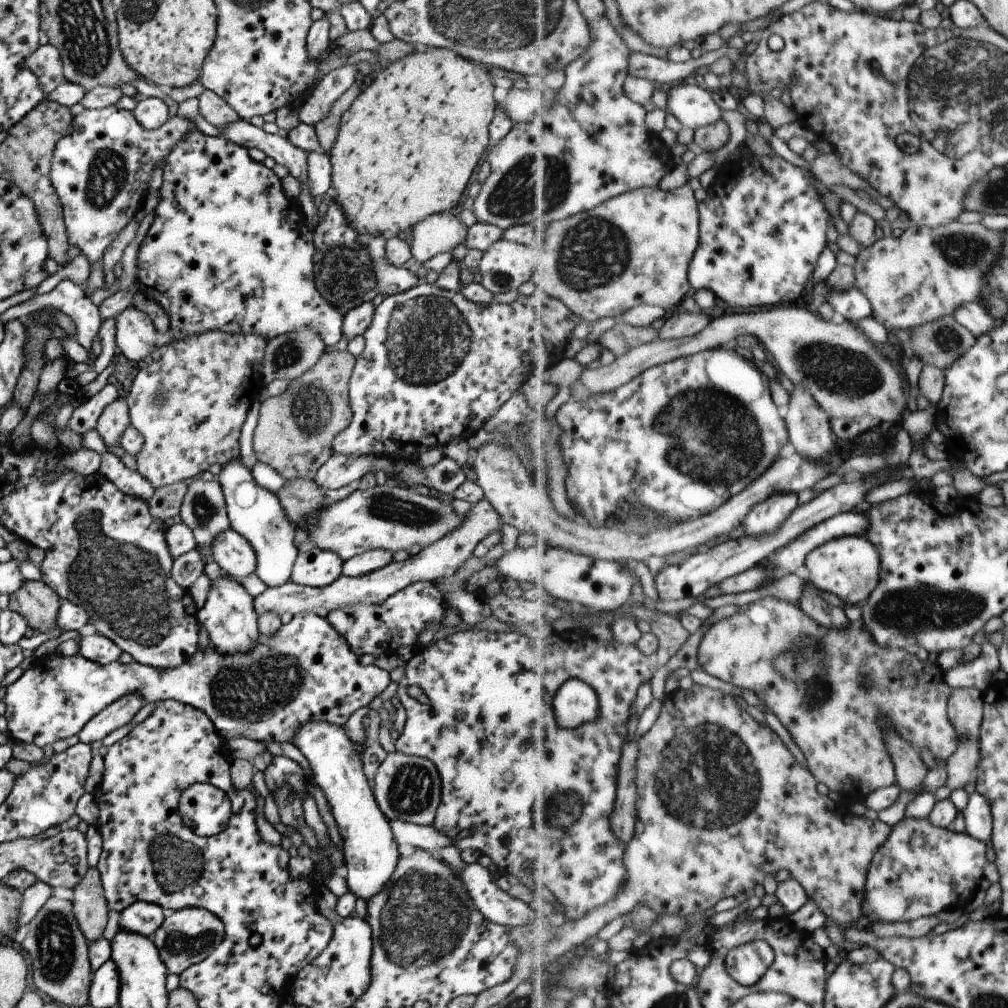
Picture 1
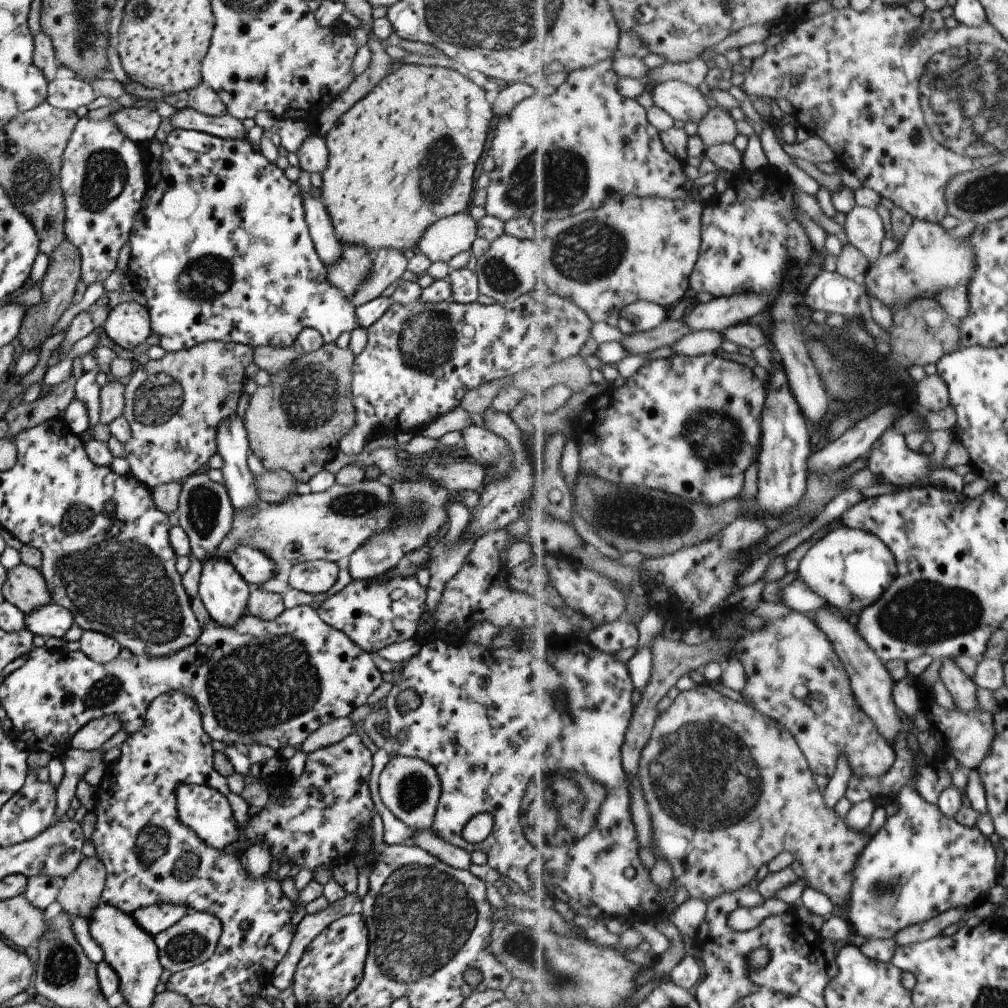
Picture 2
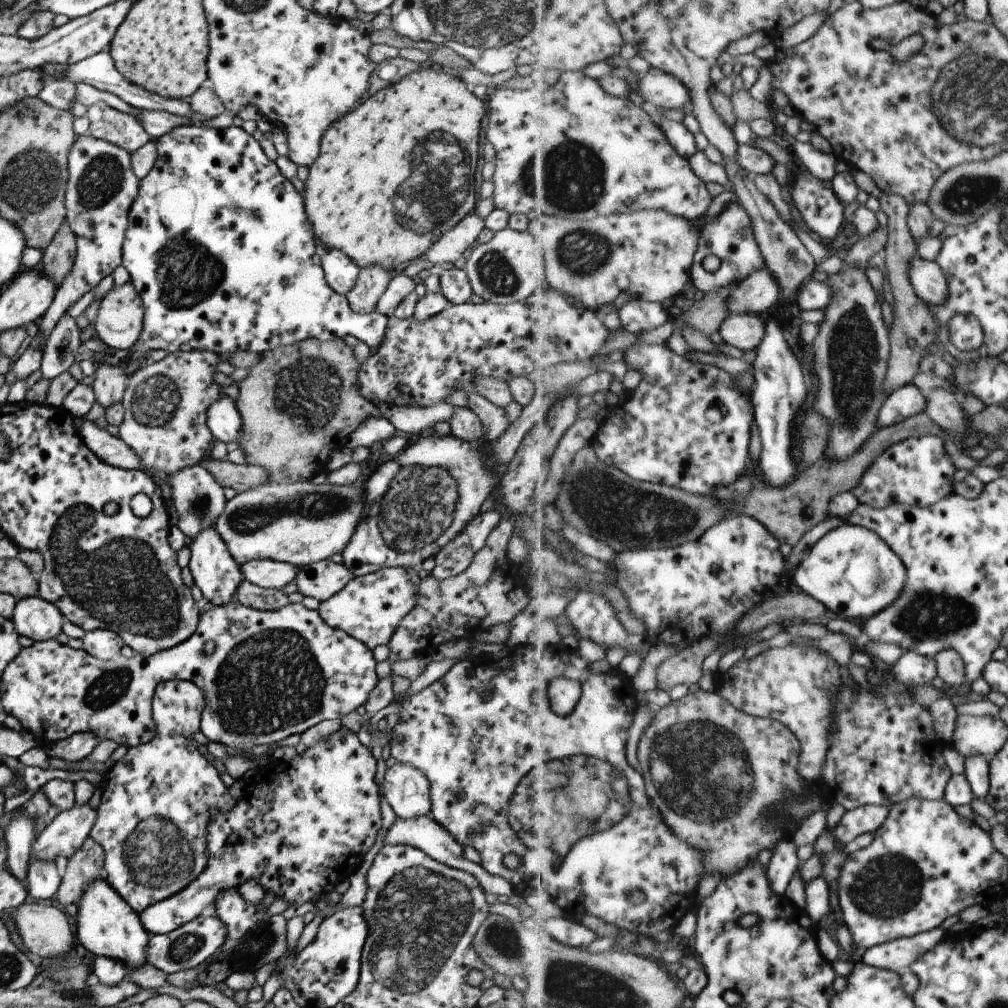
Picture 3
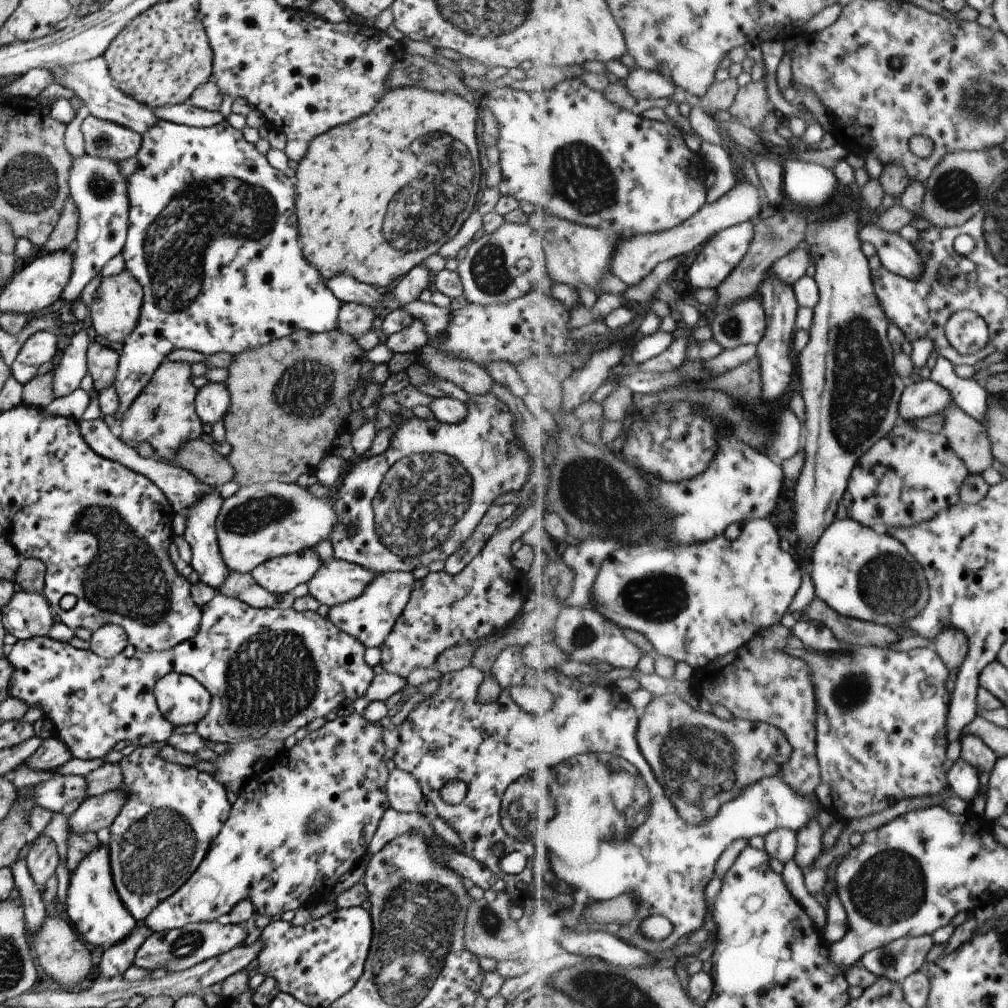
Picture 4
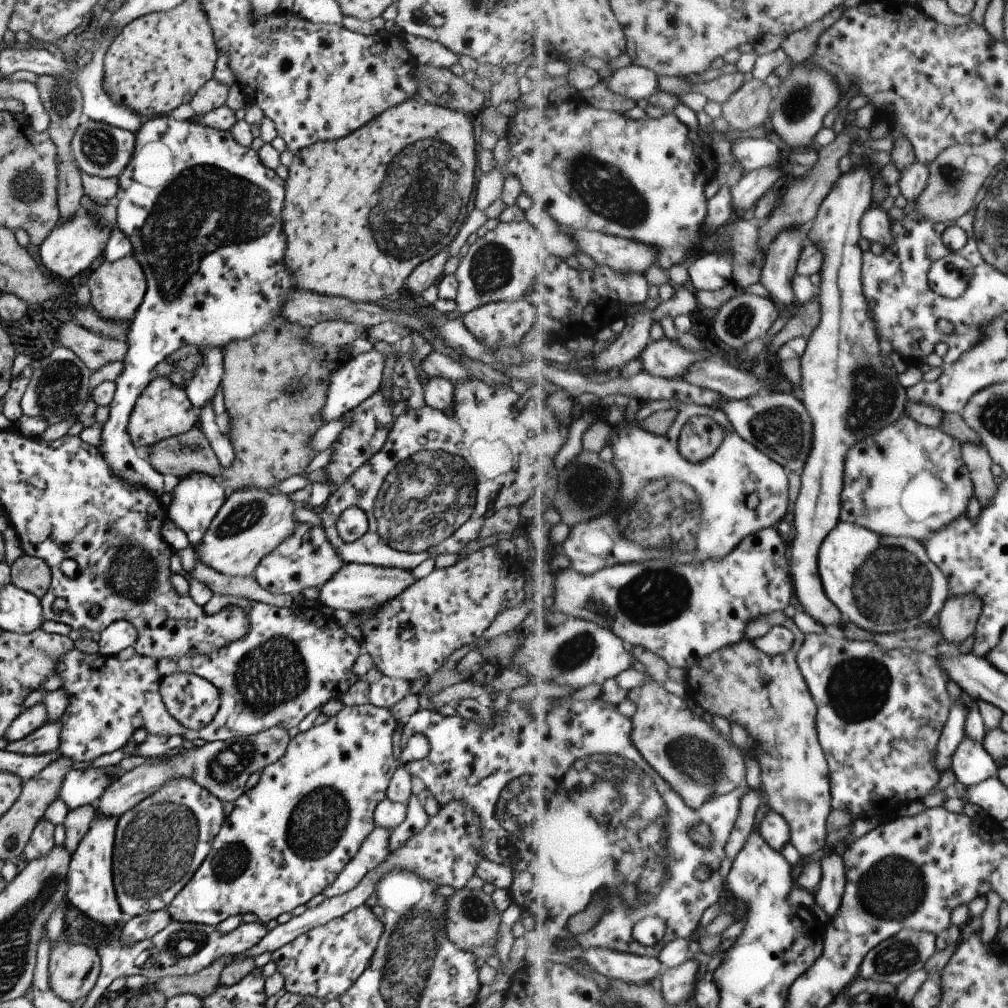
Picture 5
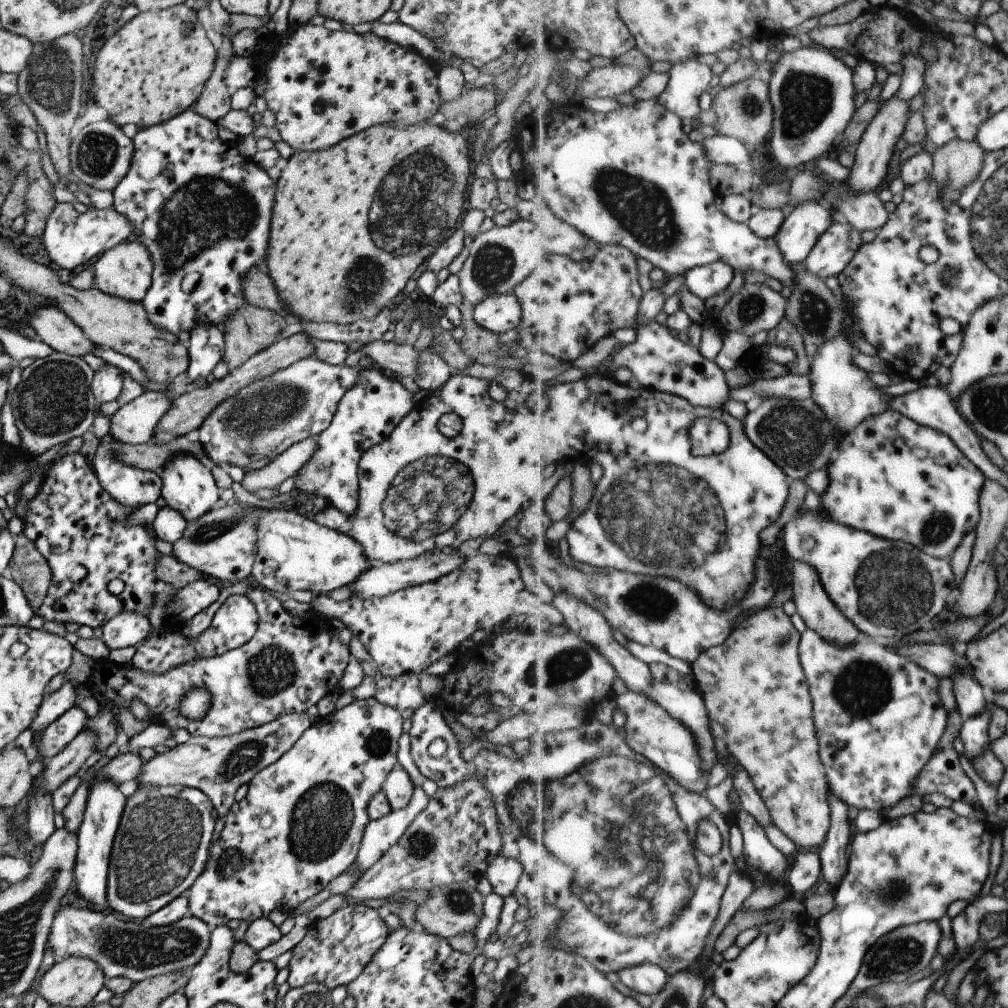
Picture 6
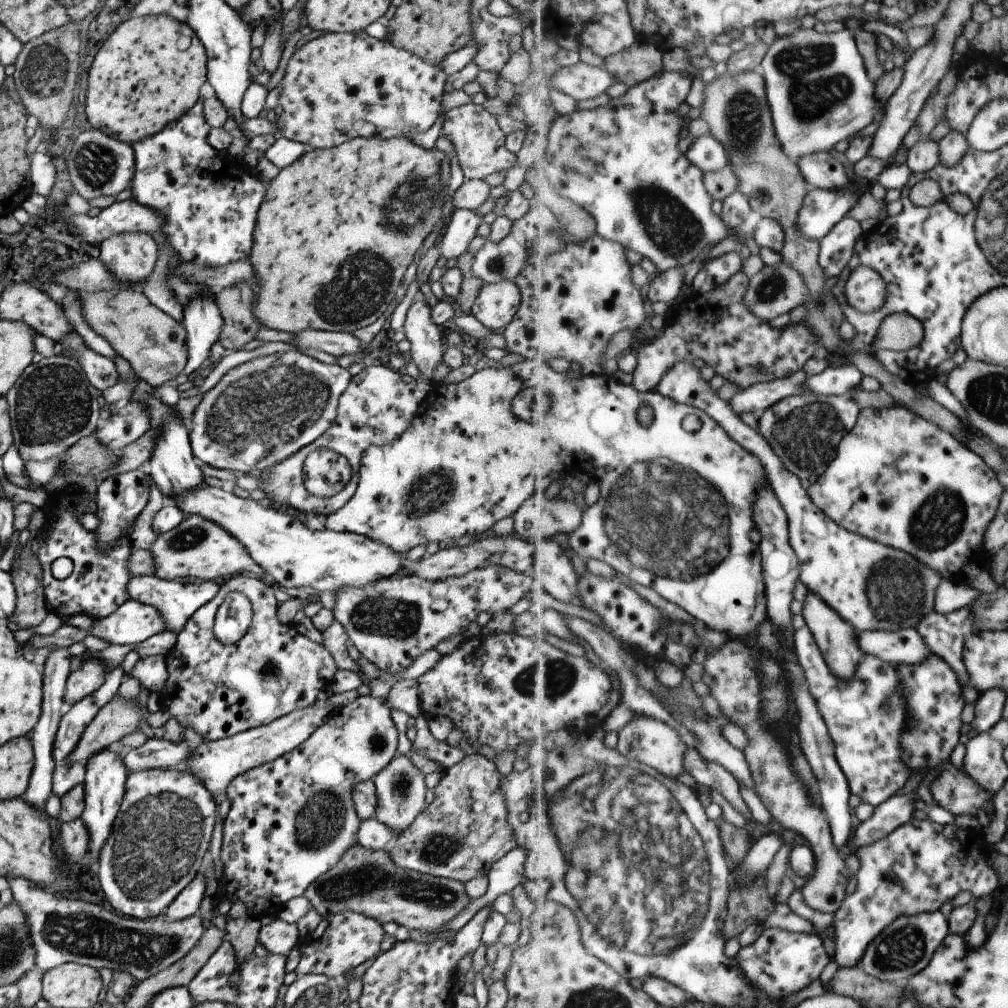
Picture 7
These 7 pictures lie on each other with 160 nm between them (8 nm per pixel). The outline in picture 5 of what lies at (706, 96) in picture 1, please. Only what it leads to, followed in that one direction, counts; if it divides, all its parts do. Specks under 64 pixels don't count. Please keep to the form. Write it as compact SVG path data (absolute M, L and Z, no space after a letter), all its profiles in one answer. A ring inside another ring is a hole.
M633 62L614 71L605 82L612 91L635 101L648 99L659 88L658 74Z

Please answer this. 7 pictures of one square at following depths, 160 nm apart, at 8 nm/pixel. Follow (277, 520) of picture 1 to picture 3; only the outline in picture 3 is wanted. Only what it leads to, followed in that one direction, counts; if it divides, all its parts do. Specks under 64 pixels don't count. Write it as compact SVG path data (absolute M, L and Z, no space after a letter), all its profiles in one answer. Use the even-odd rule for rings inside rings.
M229 397L214 400L205 413L206 425L213 440L234 447L240 431L241 421L234 402Z

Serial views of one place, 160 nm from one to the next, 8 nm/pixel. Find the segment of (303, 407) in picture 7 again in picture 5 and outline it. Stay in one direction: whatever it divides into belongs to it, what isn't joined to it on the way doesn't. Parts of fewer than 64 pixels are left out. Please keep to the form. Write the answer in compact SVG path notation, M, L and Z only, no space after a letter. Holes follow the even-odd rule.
M372 348L366 353L361 353L354 357L350 356L345 364L330 372L326 388L326 401L320 410L322 424L339 419L342 414L346 414L347 410L355 408L355 406L363 402L369 395L380 390L379 382L381 380L383 360L388 355L381 356L381 354Z

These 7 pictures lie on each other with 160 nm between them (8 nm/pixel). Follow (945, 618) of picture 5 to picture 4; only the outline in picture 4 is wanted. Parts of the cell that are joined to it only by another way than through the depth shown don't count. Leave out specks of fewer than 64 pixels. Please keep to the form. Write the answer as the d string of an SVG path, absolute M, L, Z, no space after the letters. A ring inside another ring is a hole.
M957 628L947 629L939 633L933 642L938 655L951 671L953 668L960 668L965 662L970 645L965 631Z

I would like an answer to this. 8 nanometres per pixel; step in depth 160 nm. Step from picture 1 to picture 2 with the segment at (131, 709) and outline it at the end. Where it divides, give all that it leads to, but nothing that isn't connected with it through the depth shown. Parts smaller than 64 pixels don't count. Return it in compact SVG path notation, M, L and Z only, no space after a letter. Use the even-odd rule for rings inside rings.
M112 715L90 720L84 724L73 736L69 744L72 749L92 751L98 749L113 733L120 729L120 724Z

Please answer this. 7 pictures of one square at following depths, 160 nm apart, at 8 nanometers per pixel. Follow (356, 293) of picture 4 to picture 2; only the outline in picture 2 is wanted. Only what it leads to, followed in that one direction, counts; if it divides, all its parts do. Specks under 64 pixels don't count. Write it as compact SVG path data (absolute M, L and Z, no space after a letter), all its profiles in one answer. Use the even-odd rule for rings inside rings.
M300 170L299 178L295 184L302 196L304 208L304 219L308 228L308 235L313 243L315 252L319 260L327 267L332 267L341 258L342 246L336 239L334 230L329 220L329 215L325 210L321 199L311 198L307 190L312 185L309 183L308 173Z

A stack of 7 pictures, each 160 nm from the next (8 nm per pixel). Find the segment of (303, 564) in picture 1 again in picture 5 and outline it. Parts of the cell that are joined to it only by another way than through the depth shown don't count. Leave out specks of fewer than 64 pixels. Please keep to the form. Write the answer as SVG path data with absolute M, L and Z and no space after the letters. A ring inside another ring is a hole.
M345 563L318 588L318 600L333 610L343 609L355 614L391 600L415 581L410 571L405 569Z

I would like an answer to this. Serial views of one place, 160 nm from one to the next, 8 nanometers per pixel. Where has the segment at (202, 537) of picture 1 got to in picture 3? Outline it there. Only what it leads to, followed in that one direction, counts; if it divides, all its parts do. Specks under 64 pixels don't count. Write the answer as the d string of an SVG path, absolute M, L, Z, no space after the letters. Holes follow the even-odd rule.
M200 463L171 474L151 473L150 477L155 484L166 483L169 487L170 504L173 504L178 518L176 525L184 536L192 539L203 528L214 526L214 520L221 514L226 500L223 497L223 487L215 482Z

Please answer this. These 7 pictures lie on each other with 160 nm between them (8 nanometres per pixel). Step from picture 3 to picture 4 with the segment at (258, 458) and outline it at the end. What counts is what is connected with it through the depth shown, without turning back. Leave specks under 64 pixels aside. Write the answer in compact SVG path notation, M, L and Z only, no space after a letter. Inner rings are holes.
M337 329L320 333L294 330L290 335L270 340L261 346L232 355L224 380L228 392L228 410L222 418L224 440L231 451L226 456L233 469L232 480L239 486L253 483L295 483L301 474L311 474L318 462L331 452L331 441L344 432L346 416L351 412L348 398L360 378L365 351L352 336Z

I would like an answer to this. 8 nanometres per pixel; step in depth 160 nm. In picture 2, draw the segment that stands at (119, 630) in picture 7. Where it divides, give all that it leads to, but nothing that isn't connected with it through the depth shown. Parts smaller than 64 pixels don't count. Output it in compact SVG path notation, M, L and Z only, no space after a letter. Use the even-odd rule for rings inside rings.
M83 631L78 639L79 648L87 658L96 663L108 663L119 654L120 644L110 636L97 631Z

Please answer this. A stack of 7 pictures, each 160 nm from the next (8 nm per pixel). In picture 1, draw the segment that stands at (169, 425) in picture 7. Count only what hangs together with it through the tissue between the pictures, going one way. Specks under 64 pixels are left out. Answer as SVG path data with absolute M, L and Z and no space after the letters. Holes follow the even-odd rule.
M227 574L210 580L205 602L196 611L196 619L207 631L209 644L214 650L218 650L222 655L232 655L247 652L254 647L258 641L258 626L252 600L253 597L247 594L241 583Z

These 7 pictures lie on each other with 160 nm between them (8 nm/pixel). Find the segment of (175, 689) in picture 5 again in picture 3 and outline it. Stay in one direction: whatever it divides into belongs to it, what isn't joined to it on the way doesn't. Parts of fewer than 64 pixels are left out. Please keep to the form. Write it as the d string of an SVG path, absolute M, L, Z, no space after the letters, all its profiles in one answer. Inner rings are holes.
M171 679L168 681L158 682L155 685L154 693L150 702L152 721L154 722L155 734L149 742L134 746L126 747L125 754L119 760L113 762L112 766L105 772L98 786L100 788L100 801L96 807L96 819L88 834L104 852L103 878L108 885L136 912L140 913L148 906L159 902L182 888L185 888L191 881L197 878L197 875L206 865L206 826L212 815L216 811L225 812L231 810L235 800L231 799L227 790L228 788L221 783L217 770L209 761L209 757L202 750L201 743L198 743L193 737L200 728L200 714L203 710L204 696L202 690L199 690L192 682Z

